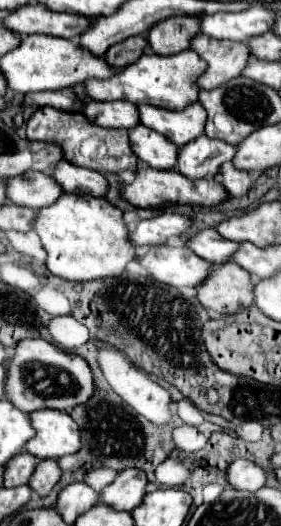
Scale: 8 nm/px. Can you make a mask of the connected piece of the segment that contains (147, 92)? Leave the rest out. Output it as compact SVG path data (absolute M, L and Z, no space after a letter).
M185 50L173 56L143 54L135 64L121 68L113 78L107 80L89 80L85 90L95 100L129 100L133 104L153 104L169 110L183 110L185 106L197 102L199 86L197 78L205 72L207 64L197 56L197 52Z

